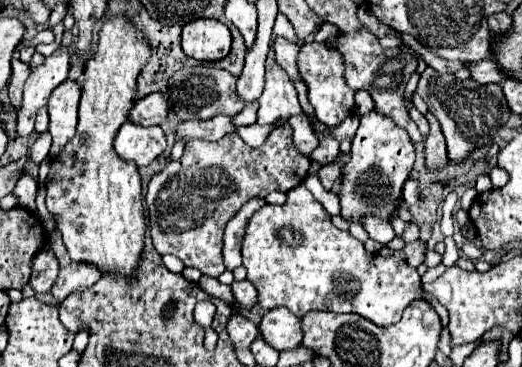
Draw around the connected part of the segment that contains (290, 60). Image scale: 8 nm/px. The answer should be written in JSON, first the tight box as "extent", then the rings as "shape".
{"extent":[273,38,313,116],"shape":[[[275,38],[273,42],[273,52],[275,52],[275,60],[281,62],[281,68],[289,74],[289,78],[295,82],[295,88],[299,92],[299,100],[301,100],[301,106],[303,110],[313,116],[313,108],[309,106],[307,102],[307,88],[305,84],[301,82],[299,78],[299,72],[297,72],[297,52],[299,52],[299,46],[289,42],[286,38]]]}

